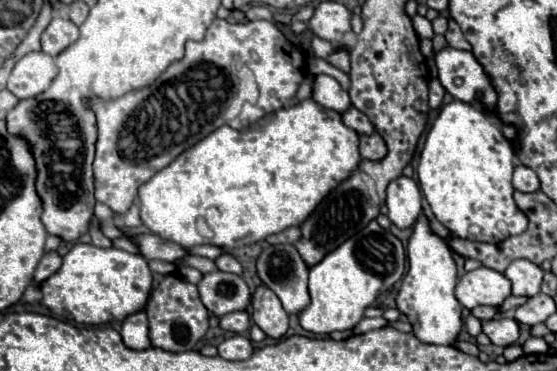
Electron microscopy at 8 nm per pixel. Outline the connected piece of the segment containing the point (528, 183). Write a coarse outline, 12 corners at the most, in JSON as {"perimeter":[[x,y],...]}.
{"perimeter":[[517,164],[513,186],[521,192],[539,190],[539,178],[531,168]]}

